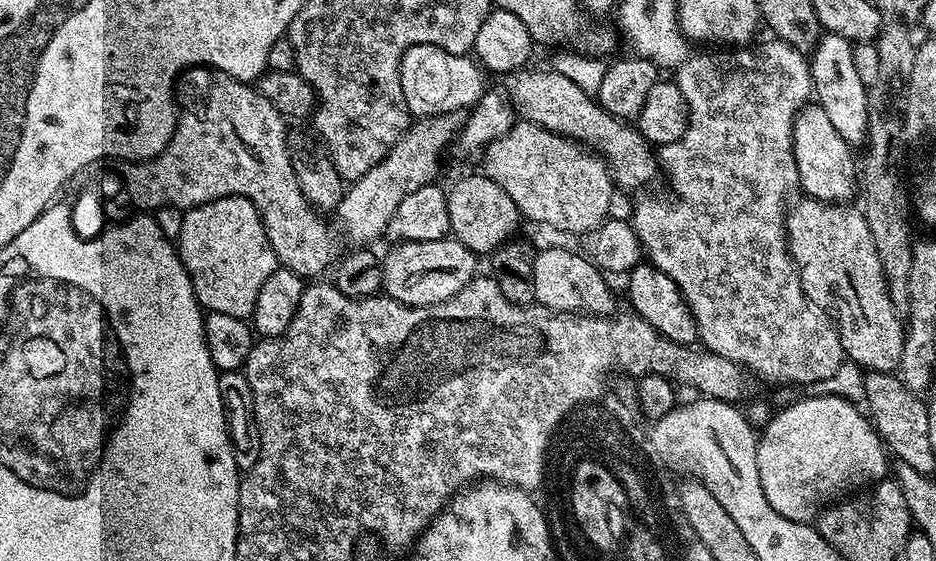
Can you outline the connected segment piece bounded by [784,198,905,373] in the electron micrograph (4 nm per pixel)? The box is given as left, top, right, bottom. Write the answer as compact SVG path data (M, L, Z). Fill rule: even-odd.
M800 198L800 201L793 208L791 205L786 212L784 229L788 232L788 252L792 256L792 261L796 263L796 268L800 271L800 281L802 282L802 290L806 294L806 298L810 298L810 302L814 302L814 306L822 309L827 314L828 319L832 321L836 332L840 335L845 357L851 363L853 360L854 363L861 364L864 370L895 373L900 367L900 359L902 358L905 325L890 302L888 283L886 283L882 274L882 262L878 262L878 250L874 250L874 238L870 238L870 226L866 226L866 218L864 217L863 211L859 207L848 207L852 206L849 206L847 203L825 204L822 200Z

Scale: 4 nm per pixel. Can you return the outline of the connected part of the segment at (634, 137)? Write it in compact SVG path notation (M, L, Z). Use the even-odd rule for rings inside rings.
M517 70L503 77L512 111L521 121L537 124L599 154L606 161L617 189L640 188L658 176L658 156L639 127L629 126L607 112L589 93L582 91L570 78L554 70L528 72Z

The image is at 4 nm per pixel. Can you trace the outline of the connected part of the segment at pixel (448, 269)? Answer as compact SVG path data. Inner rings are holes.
M454 238L443 240L406 240L392 246L388 257L383 257L383 295L411 308L425 308L427 304L446 302L476 279L477 253L470 251Z

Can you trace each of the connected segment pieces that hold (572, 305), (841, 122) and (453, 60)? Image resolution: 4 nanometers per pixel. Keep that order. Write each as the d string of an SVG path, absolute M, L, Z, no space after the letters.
M544 248L535 253L532 262L533 294L535 303L543 304L553 312L575 312L607 317L615 306L612 288L607 284L605 273L601 272L587 255L579 256L568 248Z
M825 31L810 53L810 67L815 103L819 104L822 110L826 110L830 123L834 125L834 130L838 130L841 138L846 138L846 142L850 145L860 146L868 138L870 88L862 82L862 78L858 78L858 69L854 67L852 46L852 41L842 38L842 34Z
M429 44L410 46L410 50L406 50L400 59L402 94L406 94L409 113L416 118L471 109L486 91L483 75L485 73L471 55L450 54Z

